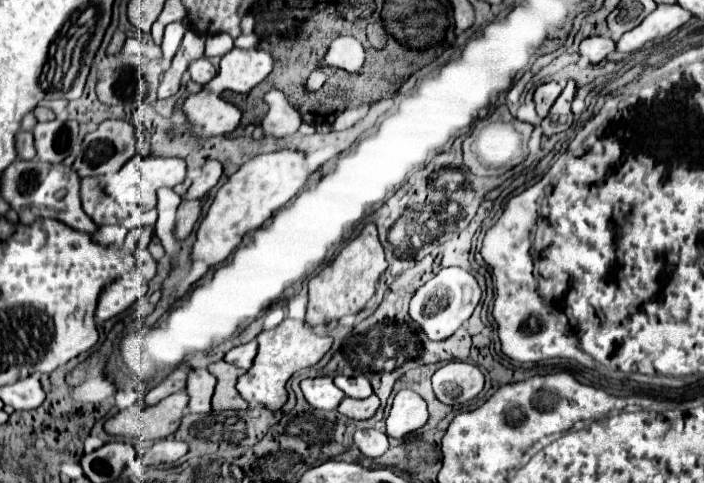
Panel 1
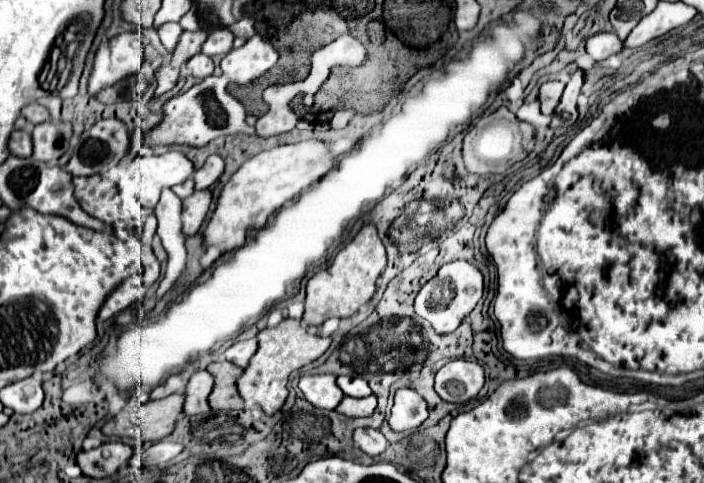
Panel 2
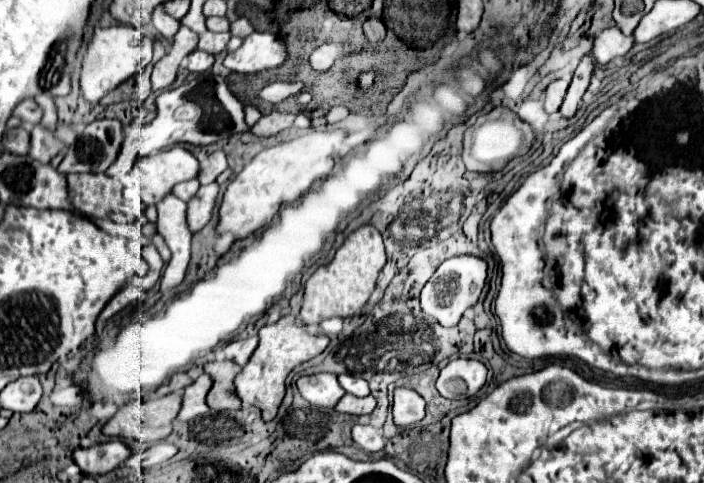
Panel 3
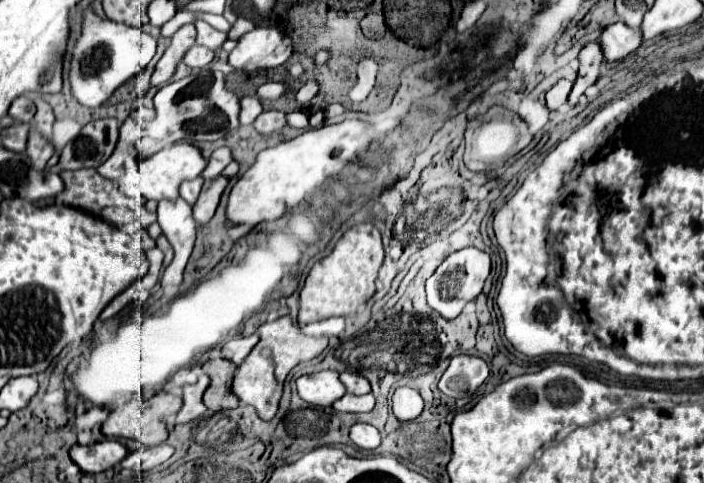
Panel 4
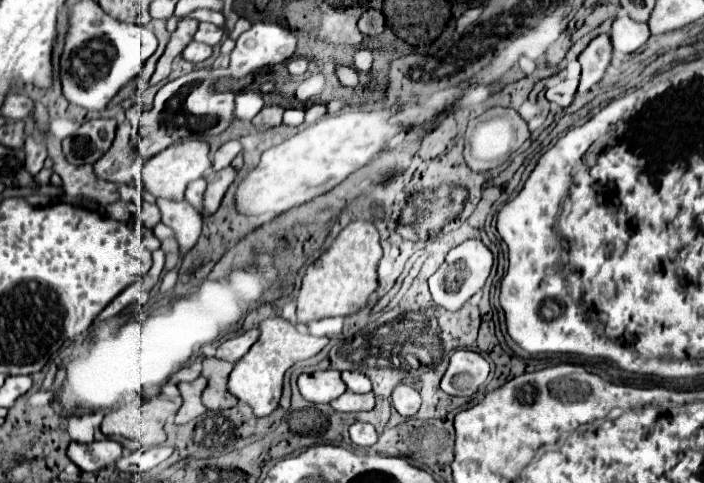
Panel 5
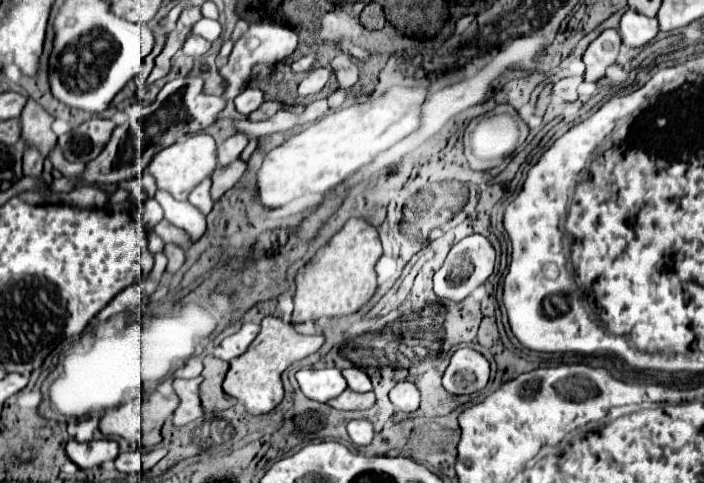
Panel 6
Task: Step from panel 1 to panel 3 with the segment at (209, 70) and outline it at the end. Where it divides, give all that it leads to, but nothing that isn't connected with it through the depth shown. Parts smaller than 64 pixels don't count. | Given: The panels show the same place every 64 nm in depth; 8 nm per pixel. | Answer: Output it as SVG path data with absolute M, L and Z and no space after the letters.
M198 48L194 52L190 52L186 58L186 68L190 72L206 72L212 68L212 64L214 64L214 56L204 50L198 50Z

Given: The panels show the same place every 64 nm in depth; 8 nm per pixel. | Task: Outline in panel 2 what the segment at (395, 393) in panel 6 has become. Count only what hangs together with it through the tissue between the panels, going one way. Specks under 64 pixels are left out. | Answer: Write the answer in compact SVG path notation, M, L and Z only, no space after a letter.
M410 388L396 390L394 406L390 414L390 428L394 432L406 432L418 428L428 418L426 400Z

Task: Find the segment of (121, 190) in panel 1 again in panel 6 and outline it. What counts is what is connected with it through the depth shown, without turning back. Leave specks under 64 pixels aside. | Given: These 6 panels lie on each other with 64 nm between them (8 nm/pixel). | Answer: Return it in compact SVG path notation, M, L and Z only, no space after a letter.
M200 132L200 134L192 134L192 136L184 136L178 142L174 142L172 146L160 150L156 154L158 158L152 158L154 164L154 178L158 182L158 190L166 190L172 192L172 196L176 200L186 200L188 194L204 180L208 178L214 168L218 166L218 156L216 156L216 142L210 134Z

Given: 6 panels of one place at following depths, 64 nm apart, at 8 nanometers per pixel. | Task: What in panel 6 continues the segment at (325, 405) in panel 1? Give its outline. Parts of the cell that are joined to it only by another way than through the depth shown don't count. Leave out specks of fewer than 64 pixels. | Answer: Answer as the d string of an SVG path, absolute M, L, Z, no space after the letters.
M304 368L296 372L296 380L300 390L316 402L328 402L330 398L336 398L346 390L346 380L338 368L324 370Z

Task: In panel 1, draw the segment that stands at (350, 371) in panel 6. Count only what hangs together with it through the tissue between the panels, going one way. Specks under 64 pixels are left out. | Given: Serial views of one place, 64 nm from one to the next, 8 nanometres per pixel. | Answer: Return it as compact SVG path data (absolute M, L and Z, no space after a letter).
M336 376L334 384L350 398L368 398L372 394L372 386L364 376L354 376L354 378L346 378L346 376Z

